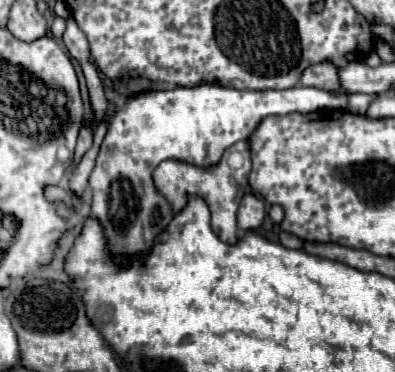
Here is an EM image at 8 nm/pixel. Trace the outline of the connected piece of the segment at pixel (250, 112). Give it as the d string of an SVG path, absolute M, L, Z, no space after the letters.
M215 82L197 86L175 86L171 90L145 90L133 94L111 116L107 134L99 148L95 168L89 178L93 190L91 214L101 220L109 250L119 256L133 256L149 250L153 238L165 230L173 218L167 200L157 196L151 172L161 160L189 160L191 164L217 164L221 152L253 134L265 116L315 112L325 108L345 108L347 94L321 92L317 88L289 90L237 90Z

